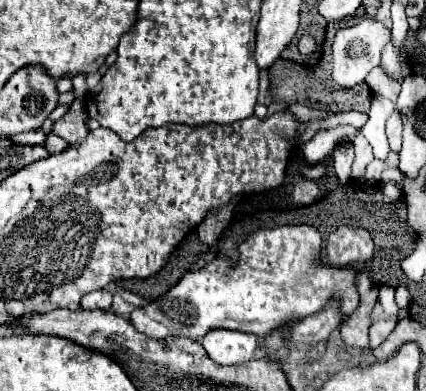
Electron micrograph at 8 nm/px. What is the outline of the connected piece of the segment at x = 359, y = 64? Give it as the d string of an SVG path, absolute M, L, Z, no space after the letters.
M363 18L355 26L337 30L333 38L333 80L343 88L353 88L355 84L361 84L365 76L371 72L371 68L379 66L381 52L389 40L391 30L375 18Z

